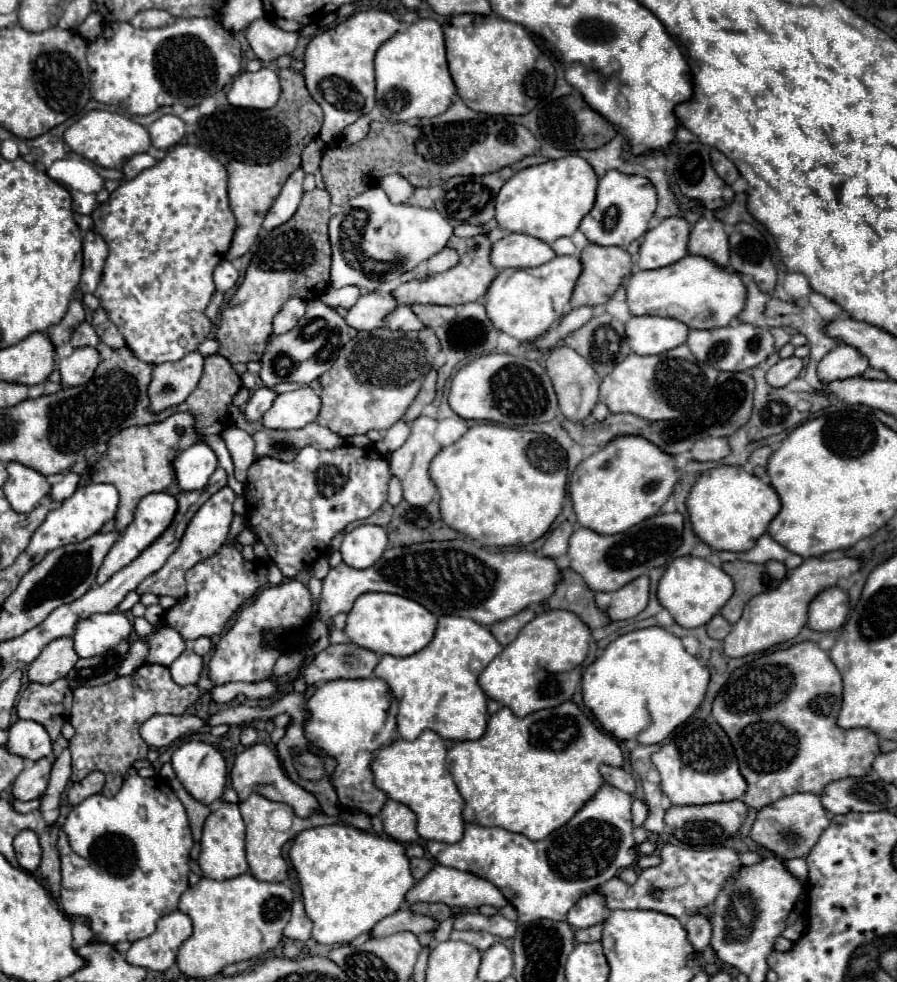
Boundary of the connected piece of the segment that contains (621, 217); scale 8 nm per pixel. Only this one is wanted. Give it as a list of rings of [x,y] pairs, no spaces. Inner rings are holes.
[[[608,171],[598,181],[596,203],[592,211],[582,219],[580,231],[596,245],[628,247],[648,231],[648,221],[656,211],[656,189],[650,179],[640,175],[626,175],[620,171]]]

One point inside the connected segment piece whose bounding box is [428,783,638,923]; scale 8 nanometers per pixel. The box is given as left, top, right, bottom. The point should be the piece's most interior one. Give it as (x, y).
(543, 879)

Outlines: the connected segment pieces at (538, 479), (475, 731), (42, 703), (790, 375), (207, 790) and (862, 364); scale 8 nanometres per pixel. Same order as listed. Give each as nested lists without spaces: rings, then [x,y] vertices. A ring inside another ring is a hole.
[[[478,423],[456,443],[442,447],[430,463],[430,477],[440,493],[442,519],[462,535],[486,547],[528,545],[540,539],[562,511],[568,481],[566,451],[548,435],[510,429],[500,423]]]
[[[440,617],[438,629],[430,645],[426,645],[422,651],[410,655],[410,657],[392,657],[392,655],[382,655],[378,667],[374,669],[374,675],[384,679],[390,689],[394,691],[394,697],[400,701],[398,709],[398,733],[402,739],[416,739],[422,731],[432,729],[444,739],[454,739],[454,741],[468,741],[468,739],[480,739],[486,733],[486,723],[488,723],[488,709],[486,709],[486,695],[482,687],[478,685],[480,673],[486,669],[486,665],[502,651],[504,647],[492,637],[488,627],[466,619],[466,617]]]
[[[58,679],[50,685],[30,683],[28,691],[20,697],[16,705],[18,717],[40,723],[54,743],[62,731],[62,725],[70,717],[70,709],[72,689],[68,689],[66,679]]]
[[[792,355],[788,359],[780,359],[774,367],[770,367],[770,371],[766,373],[766,381],[772,387],[786,387],[792,379],[800,375],[802,369],[804,369],[804,361]]]
[[[186,741],[186,743],[182,743],[172,755],[172,767],[174,767],[176,777],[180,779],[180,783],[186,787],[186,791],[196,801],[200,801],[204,805],[210,805],[212,801],[222,797],[224,787],[226,787],[228,771],[226,771],[224,757],[212,745],[208,745],[204,741]]]
[[[840,343],[832,349],[818,365],[818,377],[822,383],[830,383],[834,379],[846,379],[862,375],[868,369],[868,359],[852,345]]]

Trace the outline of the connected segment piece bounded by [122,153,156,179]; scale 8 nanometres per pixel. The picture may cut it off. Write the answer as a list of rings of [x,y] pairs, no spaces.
[[[148,153],[134,155],[134,157],[128,159],[126,165],[122,167],[124,179],[132,179],[132,177],[136,177],[140,171],[144,171],[144,169],[148,169],[148,167],[152,167],[152,165],[156,165],[156,159],[154,159],[152,155],[148,155]]]

